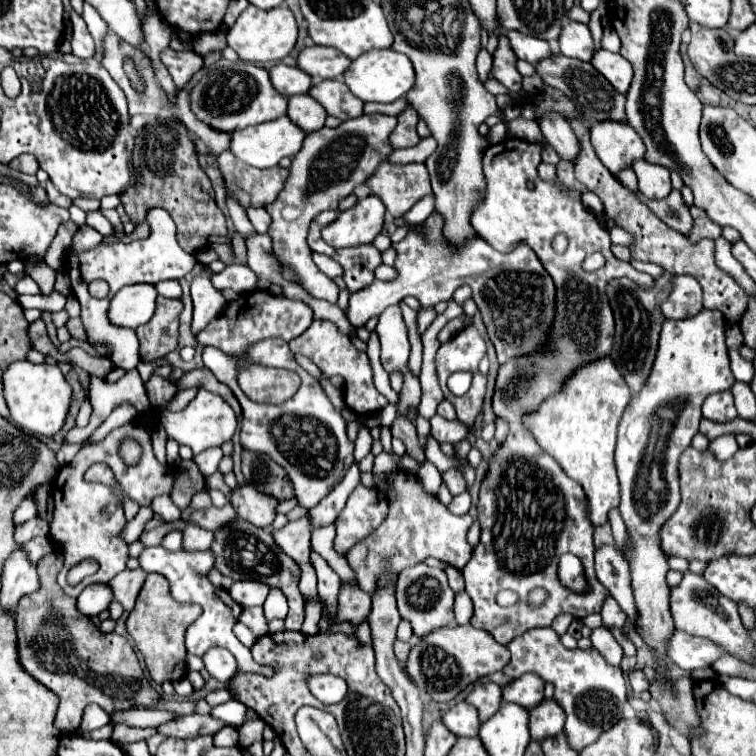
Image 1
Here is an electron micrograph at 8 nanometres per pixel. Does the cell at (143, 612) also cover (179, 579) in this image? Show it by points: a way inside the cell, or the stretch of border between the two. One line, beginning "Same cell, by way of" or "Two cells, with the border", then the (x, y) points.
Two cells, with the border (148, 573), (156, 573), (167, 578), (167, 581), (170, 583), (172, 598), (175, 601), (199, 604), (203, 608), (203, 614), (186, 630), (186, 648)

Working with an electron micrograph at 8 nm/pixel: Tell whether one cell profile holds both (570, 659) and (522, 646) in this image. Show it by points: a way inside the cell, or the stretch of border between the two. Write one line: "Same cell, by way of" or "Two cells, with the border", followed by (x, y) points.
Same cell, by way of (542, 654)

